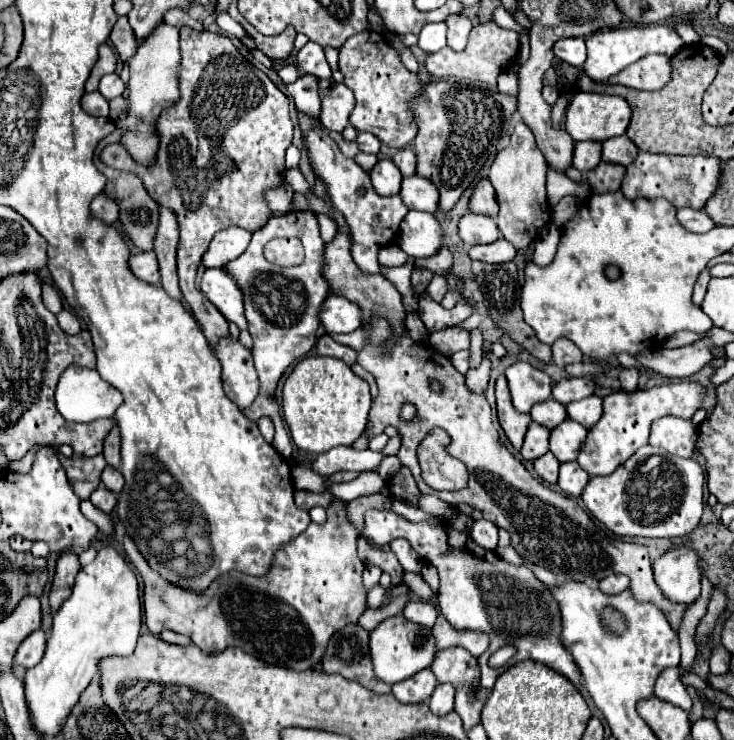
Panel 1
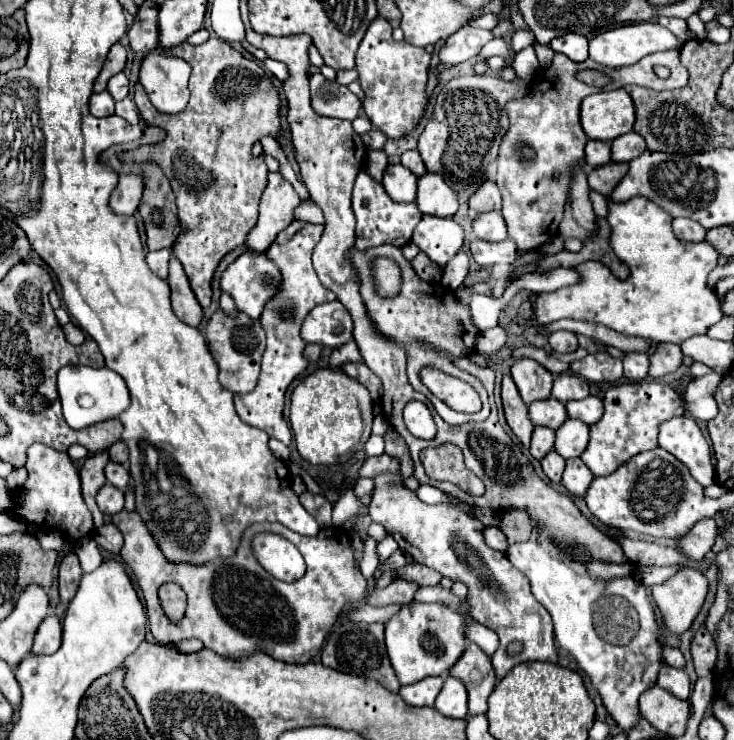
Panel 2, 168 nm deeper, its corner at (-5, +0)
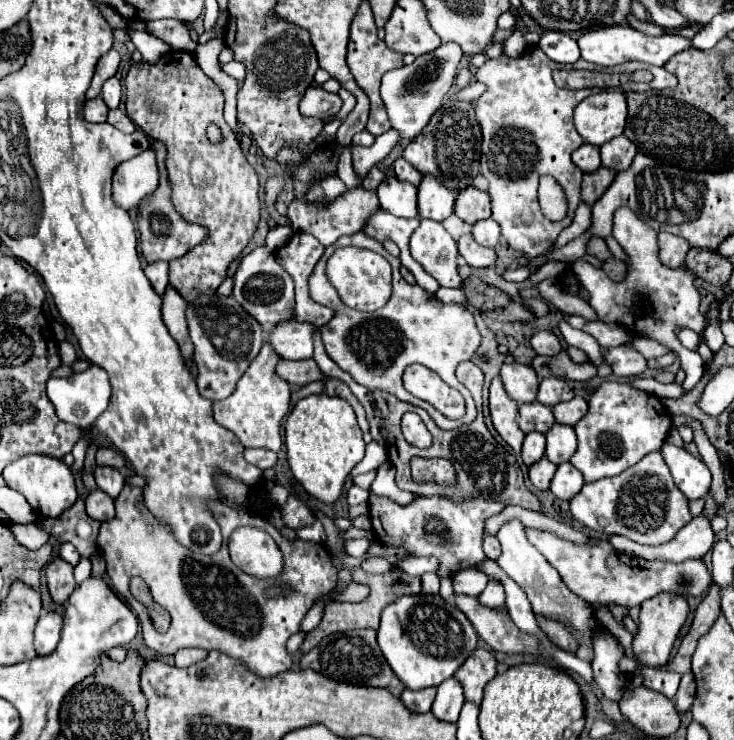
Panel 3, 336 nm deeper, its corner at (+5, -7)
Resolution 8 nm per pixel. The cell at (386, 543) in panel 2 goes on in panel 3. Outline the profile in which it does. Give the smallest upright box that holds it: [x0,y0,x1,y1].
[345,538,369,556]

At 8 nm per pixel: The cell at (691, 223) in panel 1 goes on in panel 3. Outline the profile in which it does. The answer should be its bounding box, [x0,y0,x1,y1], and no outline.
[659,232,689,268]

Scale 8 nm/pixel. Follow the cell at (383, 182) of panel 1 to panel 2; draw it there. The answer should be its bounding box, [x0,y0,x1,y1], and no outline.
[383,163,417,203]

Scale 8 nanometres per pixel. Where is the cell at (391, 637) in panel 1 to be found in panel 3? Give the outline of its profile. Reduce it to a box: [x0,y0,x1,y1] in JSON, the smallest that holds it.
[377,594,479,690]

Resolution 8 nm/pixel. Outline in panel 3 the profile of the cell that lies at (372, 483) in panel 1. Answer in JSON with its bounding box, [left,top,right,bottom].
[347,486,369,506]

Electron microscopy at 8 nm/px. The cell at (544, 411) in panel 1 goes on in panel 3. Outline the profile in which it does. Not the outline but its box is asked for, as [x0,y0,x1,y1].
[519,402,555,434]

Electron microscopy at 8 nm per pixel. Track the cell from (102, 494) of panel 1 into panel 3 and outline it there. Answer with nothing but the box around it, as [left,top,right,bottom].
[85,490,115,520]

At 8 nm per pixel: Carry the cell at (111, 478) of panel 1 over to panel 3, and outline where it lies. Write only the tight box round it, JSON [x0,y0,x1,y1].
[95,466,125,498]

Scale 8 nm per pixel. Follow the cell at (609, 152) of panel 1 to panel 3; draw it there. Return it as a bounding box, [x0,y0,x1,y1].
[601,138,637,172]

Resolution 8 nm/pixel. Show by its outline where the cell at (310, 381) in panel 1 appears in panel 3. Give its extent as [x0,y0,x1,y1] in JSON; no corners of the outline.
[285,394,365,504]

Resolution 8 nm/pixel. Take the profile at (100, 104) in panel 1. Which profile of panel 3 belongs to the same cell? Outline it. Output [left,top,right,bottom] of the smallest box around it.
[85,96,107,122]

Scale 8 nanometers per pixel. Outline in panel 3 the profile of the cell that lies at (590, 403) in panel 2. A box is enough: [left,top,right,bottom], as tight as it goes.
[553,396,587,426]

